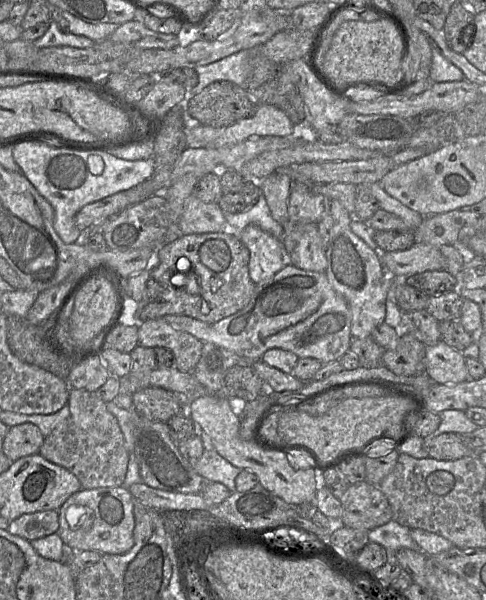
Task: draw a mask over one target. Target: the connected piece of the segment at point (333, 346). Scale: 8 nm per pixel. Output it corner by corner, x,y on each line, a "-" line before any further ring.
290,263
270,278
256,284
246,306
218,322
208,323
185,315
165,315
161,319
202,342
224,348
249,362
261,360
269,349
279,348
294,353
298,358
314,358
325,364
338,361
349,351
351,341
351,312
344,298
329,283
326,273
300,269

